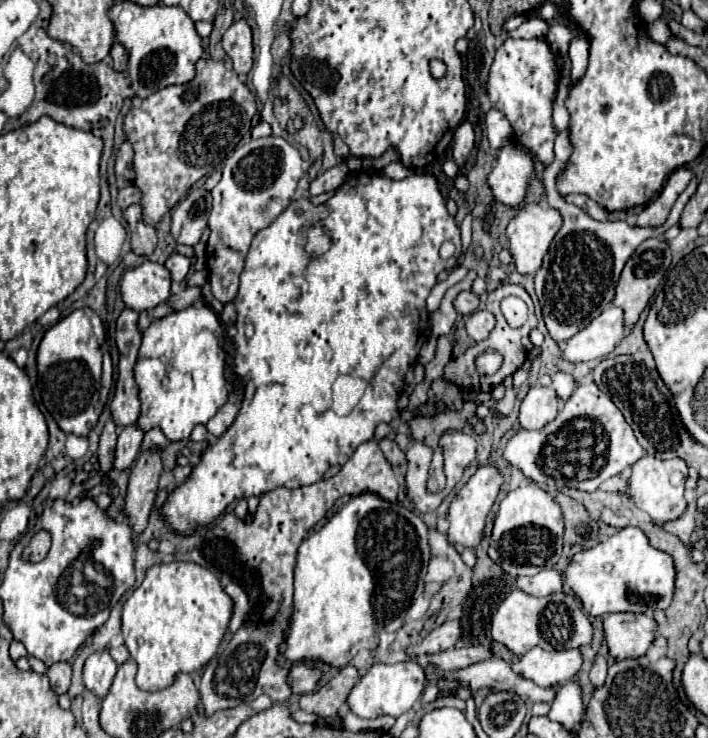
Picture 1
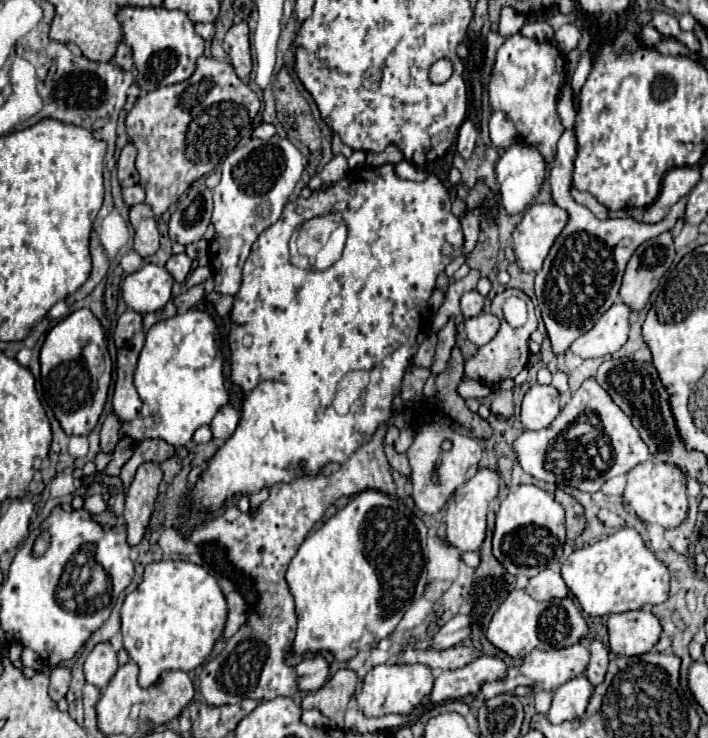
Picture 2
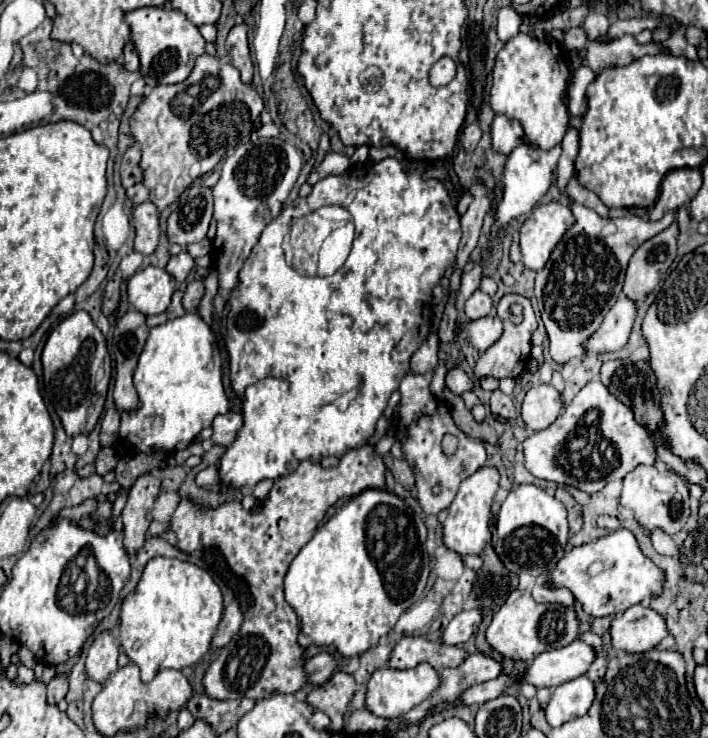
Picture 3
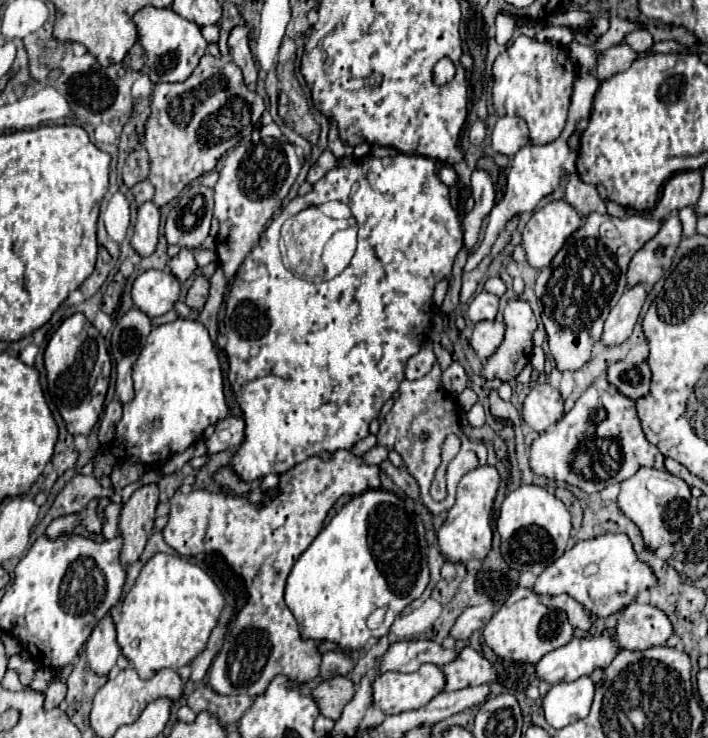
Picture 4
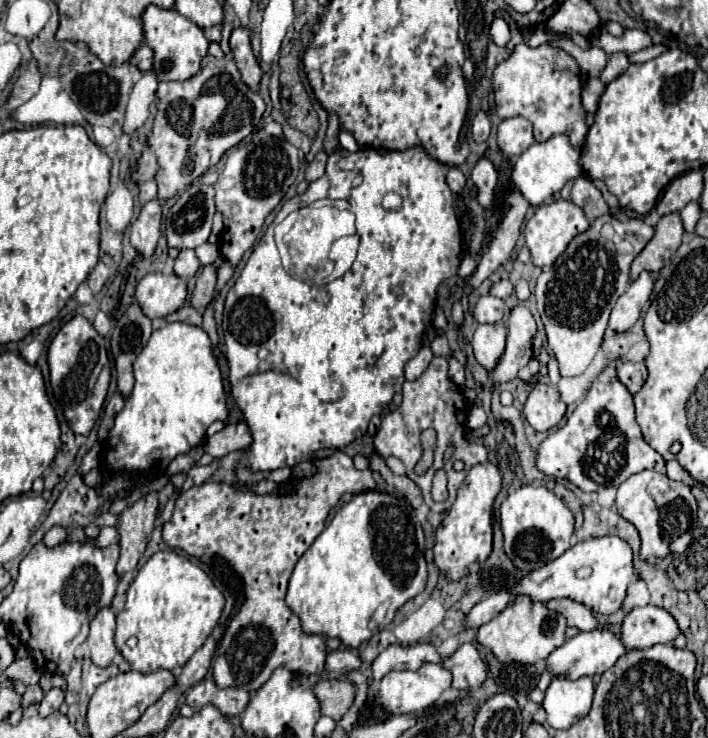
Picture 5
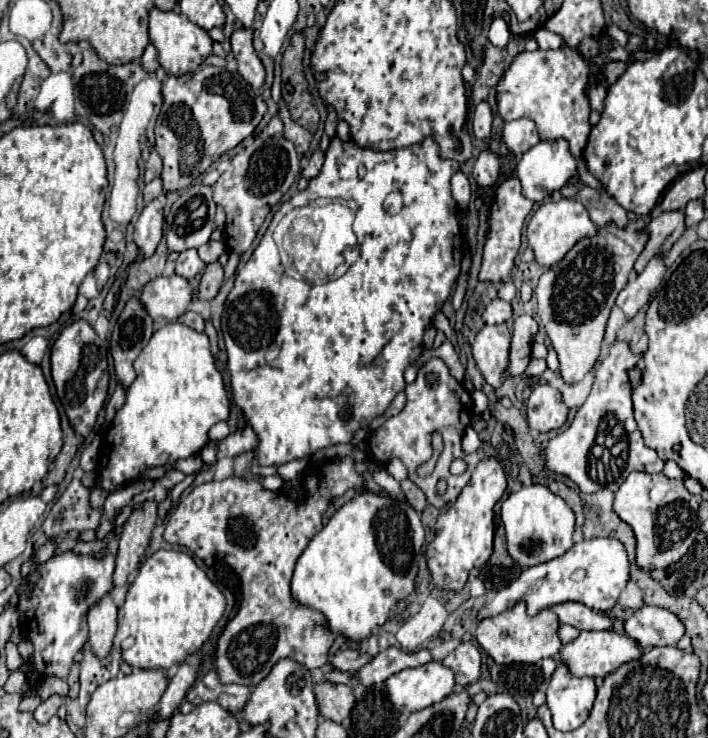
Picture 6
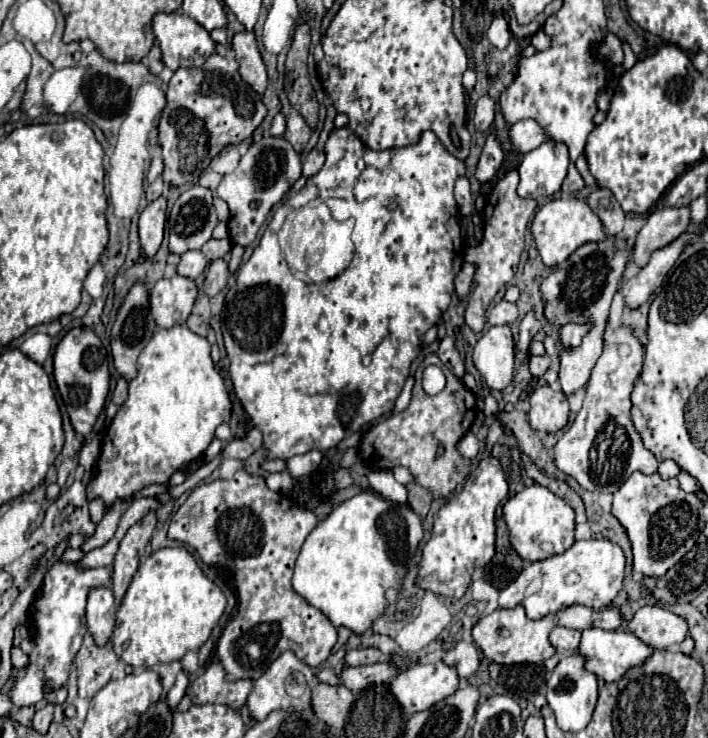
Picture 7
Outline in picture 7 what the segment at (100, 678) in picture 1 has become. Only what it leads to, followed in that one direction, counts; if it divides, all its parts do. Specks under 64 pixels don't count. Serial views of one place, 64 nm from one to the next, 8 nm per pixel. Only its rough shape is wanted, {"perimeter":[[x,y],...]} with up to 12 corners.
{"perimeter":[[92,588],[86,606],[88,632],[106,646],[116,626],[110,588]]}

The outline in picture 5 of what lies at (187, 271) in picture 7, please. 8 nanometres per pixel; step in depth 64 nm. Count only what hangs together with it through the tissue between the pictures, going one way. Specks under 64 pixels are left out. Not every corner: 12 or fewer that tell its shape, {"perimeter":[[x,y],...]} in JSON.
{"perimeter":[[180,250],[174,272],[192,278],[200,270],[194,250]]}

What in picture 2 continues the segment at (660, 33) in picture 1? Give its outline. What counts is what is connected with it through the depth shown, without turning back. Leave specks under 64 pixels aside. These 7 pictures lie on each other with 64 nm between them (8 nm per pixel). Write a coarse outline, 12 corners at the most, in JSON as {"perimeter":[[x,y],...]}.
{"perimeter":[[644,26],[640,40],[646,46],[658,44],[662,36],[654,26]]}

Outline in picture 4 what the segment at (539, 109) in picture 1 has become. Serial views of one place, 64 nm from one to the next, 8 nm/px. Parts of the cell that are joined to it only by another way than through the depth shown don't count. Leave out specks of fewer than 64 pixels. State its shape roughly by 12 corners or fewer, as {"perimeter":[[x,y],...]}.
{"perimeter":[[521,35],[496,58],[492,104],[532,144],[566,124],[576,68]]}

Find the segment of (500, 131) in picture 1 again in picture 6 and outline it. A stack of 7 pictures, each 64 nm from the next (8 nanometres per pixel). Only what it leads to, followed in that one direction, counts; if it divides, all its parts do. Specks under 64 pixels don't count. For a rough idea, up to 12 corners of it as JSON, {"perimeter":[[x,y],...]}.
{"perimeter":[[518,118],[504,124],[502,140],[514,156],[538,144],[536,124]]}

